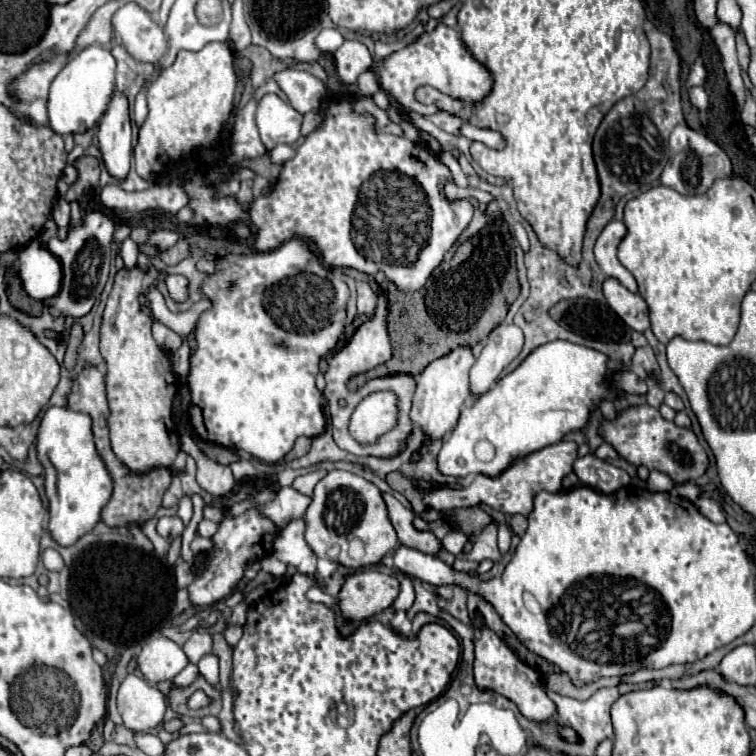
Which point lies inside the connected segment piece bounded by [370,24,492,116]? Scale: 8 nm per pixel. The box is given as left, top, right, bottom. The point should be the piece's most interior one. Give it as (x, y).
(439, 59)

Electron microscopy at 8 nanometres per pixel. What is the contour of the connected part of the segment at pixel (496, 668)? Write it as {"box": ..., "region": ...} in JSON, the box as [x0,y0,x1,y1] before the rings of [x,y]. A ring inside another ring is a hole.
{"box":[474,612,556,722],"region":[[[476,612],[476,618],[480,620],[480,626],[476,628],[476,636],[474,636],[474,682],[478,686],[478,690],[486,692],[496,692],[500,696],[506,696],[508,700],[512,700],[520,714],[532,722],[548,722],[554,720],[556,716],[556,704],[548,698],[544,682],[540,680],[540,674],[530,668],[528,664],[524,664],[500,638],[496,632],[492,632],[486,624],[484,618],[480,616],[480,612]]]}

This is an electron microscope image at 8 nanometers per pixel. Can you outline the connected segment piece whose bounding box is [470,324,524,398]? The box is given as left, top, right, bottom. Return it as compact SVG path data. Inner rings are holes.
M500 324L490 332L482 354L470 370L470 392L474 398L486 394L504 368L522 352L524 334L514 324Z

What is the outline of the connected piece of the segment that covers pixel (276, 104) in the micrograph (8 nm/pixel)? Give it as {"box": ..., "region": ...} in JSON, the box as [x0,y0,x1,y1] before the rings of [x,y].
{"box":[256,94,302,150],"region":[[[268,94],[258,104],[256,124],[262,144],[272,150],[278,144],[294,144],[300,138],[302,114],[298,114],[288,102],[274,94]]]}

